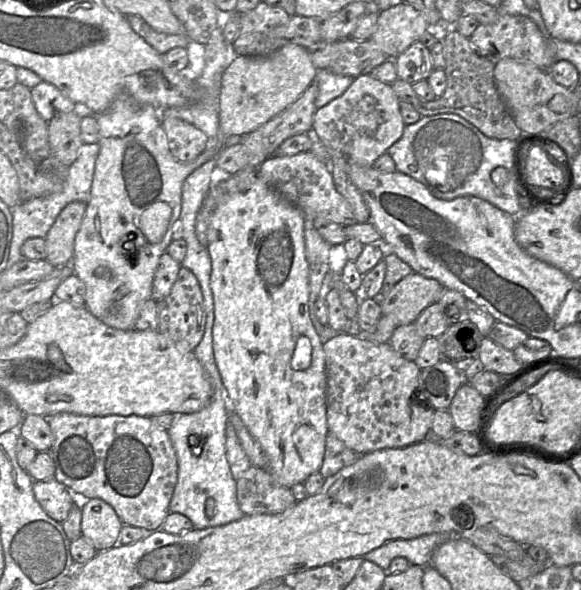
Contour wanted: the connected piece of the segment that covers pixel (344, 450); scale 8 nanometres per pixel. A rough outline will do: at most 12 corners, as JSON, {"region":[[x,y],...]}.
{"region":[[332,432],[325,441],[319,470],[325,479],[363,455],[348,448]]}

